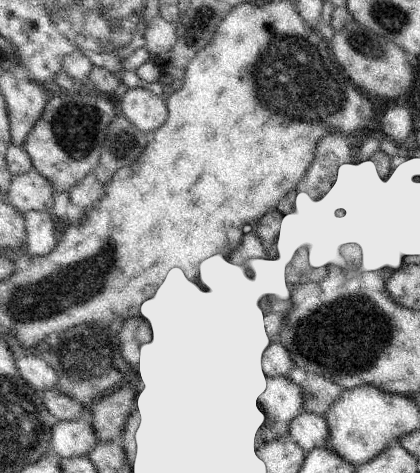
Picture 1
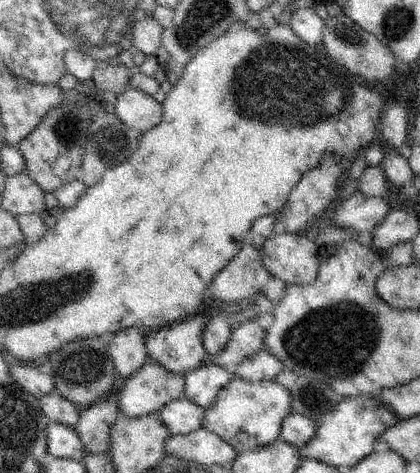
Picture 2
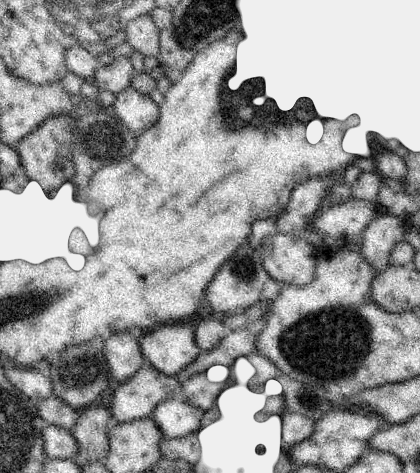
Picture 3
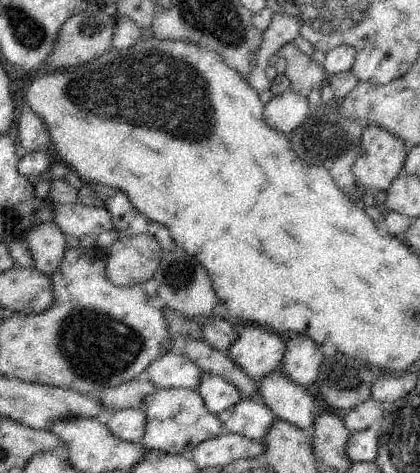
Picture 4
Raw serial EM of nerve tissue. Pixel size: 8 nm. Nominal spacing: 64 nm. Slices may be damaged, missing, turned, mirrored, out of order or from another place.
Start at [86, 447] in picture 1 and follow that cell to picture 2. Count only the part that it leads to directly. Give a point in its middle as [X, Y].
[64, 442]

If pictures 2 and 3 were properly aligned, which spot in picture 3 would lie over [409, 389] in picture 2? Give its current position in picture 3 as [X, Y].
[409, 389]

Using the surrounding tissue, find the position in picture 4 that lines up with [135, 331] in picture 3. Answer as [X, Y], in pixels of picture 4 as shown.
[284, 331]

